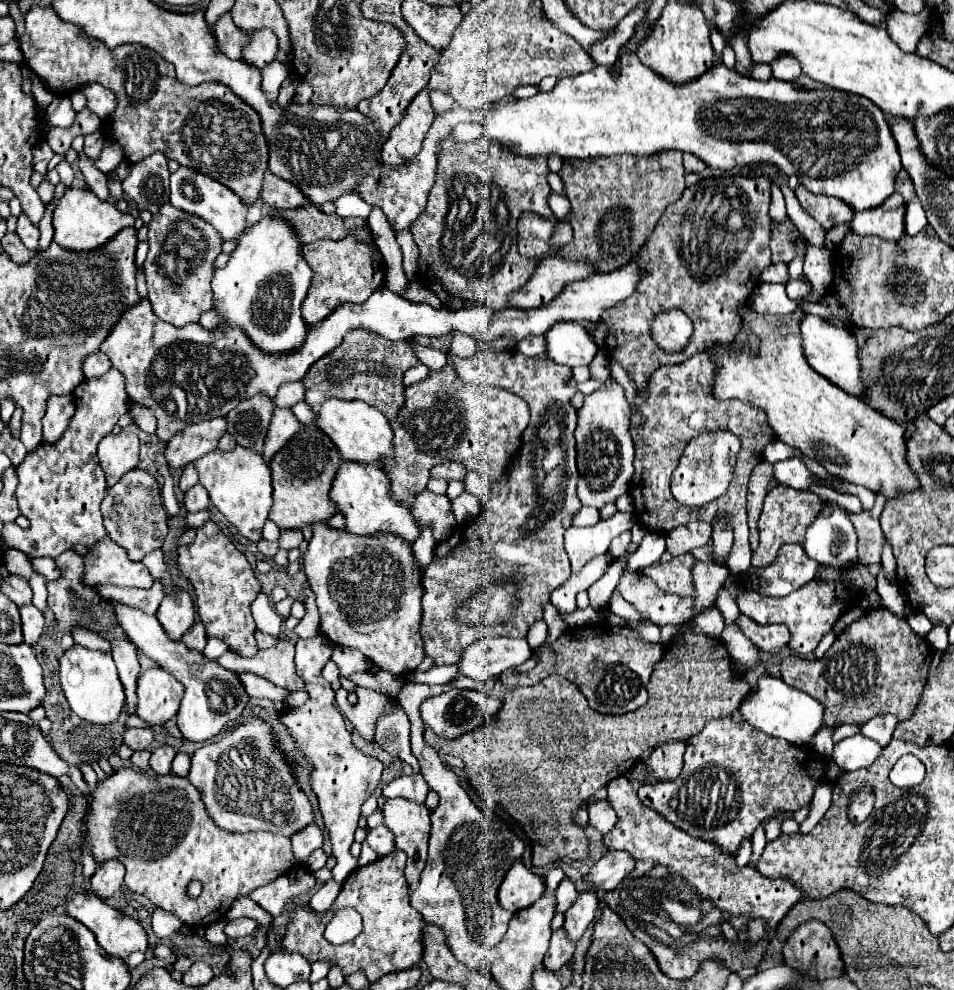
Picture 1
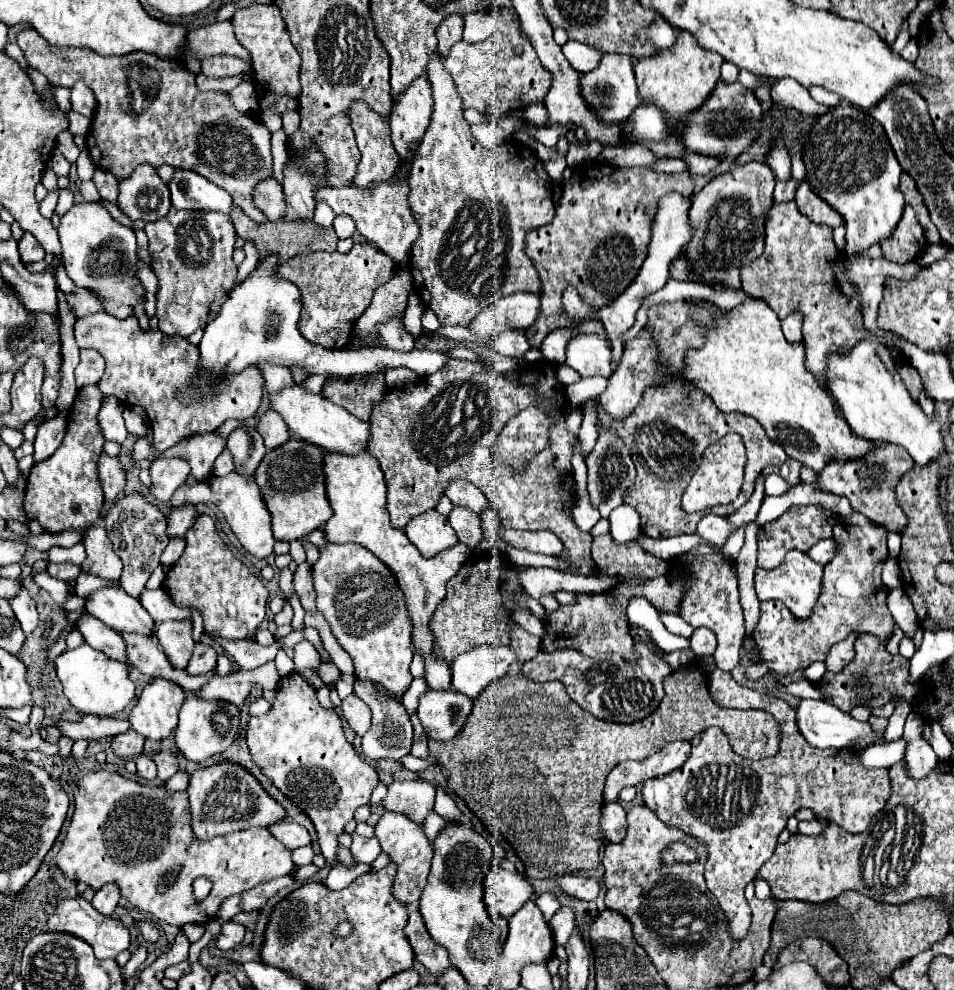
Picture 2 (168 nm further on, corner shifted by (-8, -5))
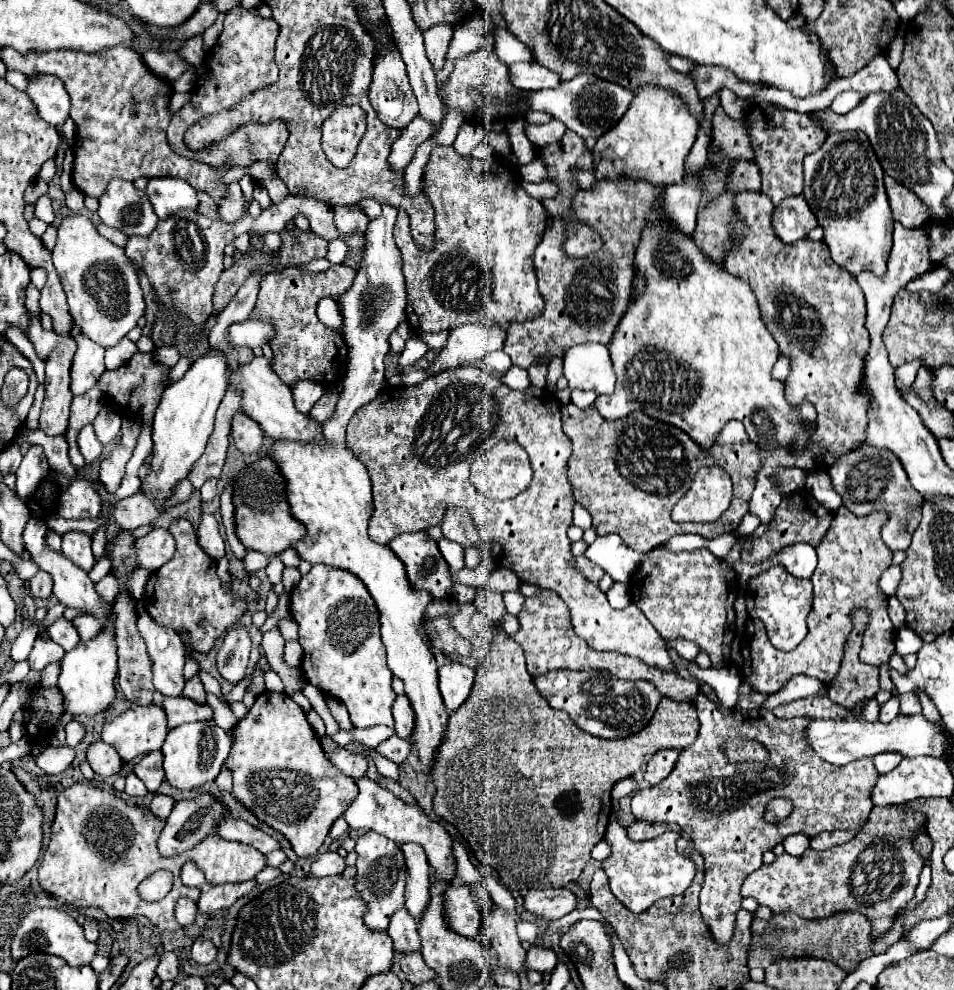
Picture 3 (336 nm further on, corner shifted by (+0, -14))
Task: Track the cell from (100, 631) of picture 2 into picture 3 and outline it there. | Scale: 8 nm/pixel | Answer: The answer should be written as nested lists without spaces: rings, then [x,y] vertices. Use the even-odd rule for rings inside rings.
[[[67,618],[55,620],[55,622],[53,622],[51,626],[47,626],[45,630],[47,630],[49,638],[51,638],[53,642],[57,642],[65,652],[69,652],[71,648],[75,648],[75,644],[79,642],[79,634],[75,632],[73,624],[71,624]]]

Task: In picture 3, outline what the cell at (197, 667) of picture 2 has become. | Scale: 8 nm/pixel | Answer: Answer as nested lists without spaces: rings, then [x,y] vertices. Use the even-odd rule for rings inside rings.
[[[197,676],[193,680],[187,680],[183,696],[191,698],[197,704],[205,704],[205,690],[203,690],[203,684],[201,684],[201,680]]]

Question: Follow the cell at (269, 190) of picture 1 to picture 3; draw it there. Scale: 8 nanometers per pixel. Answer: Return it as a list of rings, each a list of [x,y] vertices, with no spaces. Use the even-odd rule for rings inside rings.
[[[233,182],[227,186],[225,198],[217,204],[217,212],[225,222],[235,222],[235,220],[239,220],[239,216],[243,216],[243,212],[245,212],[243,208],[245,208],[245,198],[241,194],[239,182]]]

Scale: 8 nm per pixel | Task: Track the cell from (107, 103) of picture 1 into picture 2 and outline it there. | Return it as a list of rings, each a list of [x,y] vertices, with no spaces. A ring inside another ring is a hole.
[[[75,83],[75,87],[71,89],[71,103],[73,103],[73,111],[93,119],[97,99],[95,99],[93,91],[85,83]]]

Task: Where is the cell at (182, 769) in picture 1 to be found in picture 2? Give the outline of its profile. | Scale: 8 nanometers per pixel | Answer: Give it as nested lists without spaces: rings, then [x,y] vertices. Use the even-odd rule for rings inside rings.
[[[179,771],[175,777],[171,777],[171,779],[165,783],[165,789],[167,789],[167,791],[185,791],[187,785],[189,785],[189,773]]]

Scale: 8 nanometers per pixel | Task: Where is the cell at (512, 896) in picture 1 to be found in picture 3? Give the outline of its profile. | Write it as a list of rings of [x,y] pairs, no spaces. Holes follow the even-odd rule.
[[[451,884],[447,892],[443,892],[443,914],[453,932],[479,940],[479,910],[471,904],[467,886]]]

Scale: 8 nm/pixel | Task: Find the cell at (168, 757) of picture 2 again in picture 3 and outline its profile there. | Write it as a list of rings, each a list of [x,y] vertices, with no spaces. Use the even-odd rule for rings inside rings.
[[[149,752],[147,756],[143,756],[139,760],[139,764],[133,766],[135,776],[147,786],[147,790],[153,794],[157,792],[157,788],[161,786],[161,782],[165,780],[165,772],[163,772],[163,756],[161,752]]]

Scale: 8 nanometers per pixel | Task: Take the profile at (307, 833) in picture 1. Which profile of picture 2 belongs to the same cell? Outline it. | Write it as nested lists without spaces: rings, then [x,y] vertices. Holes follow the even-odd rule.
[[[283,821],[283,823],[277,823],[275,827],[269,827],[269,831],[283,843],[287,845],[289,849],[299,849],[299,847],[305,847],[305,845],[311,845],[311,835],[309,831],[295,823],[295,821]]]

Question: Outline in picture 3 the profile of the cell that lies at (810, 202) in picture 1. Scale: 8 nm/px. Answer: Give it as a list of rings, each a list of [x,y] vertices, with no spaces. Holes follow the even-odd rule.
[[[789,196],[785,198],[773,212],[773,228],[779,240],[791,244],[801,240],[809,230],[817,226],[813,212],[809,210],[803,196]]]

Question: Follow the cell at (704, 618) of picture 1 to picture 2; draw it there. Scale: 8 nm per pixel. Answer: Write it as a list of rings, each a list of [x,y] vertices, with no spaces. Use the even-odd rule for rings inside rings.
[[[697,627],[695,633],[691,635],[691,651],[697,655],[697,657],[703,657],[703,655],[713,655],[715,653],[715,647],[717,647],[717,639],[715,639],[715,633],[711,633],[711,629],[705,629],[705,627]]]

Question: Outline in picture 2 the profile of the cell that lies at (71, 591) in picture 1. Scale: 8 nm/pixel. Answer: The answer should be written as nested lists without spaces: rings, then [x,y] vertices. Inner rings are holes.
[[[51,563],[47,567],[47,571],[55,579],[77,579],[77,573],[81,569],[77,565],[73,565],[73,563]]]

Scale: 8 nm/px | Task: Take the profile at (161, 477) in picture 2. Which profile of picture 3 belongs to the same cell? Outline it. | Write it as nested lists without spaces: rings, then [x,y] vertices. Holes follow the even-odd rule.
[[[137,492],[135,496],[115,504],[111,516],[117,524],[117,532],[121,534],[121,532],[135,532],[139,526],[151,524],[159,516],[159,510],[151,506],[151,500],[147,500],[141,492]]]

